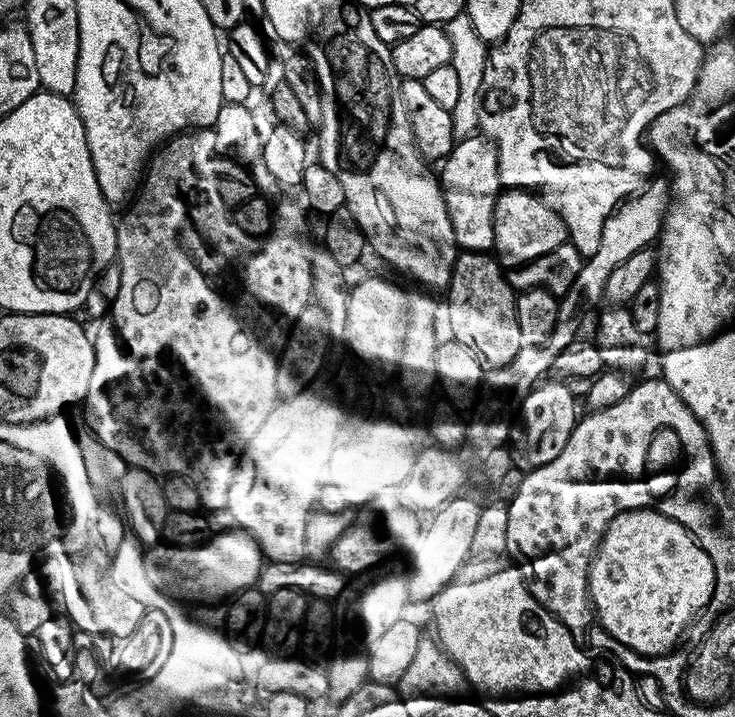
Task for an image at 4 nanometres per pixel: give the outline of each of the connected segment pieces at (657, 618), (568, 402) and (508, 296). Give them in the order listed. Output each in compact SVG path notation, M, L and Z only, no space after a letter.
M653 507L631 508L629 511L619 512L605 530L599 545L596 547L596 553L592 557L592 563L588 570L588 595L589 601L593 607L593 613L597 623L608 636L614 638L628 651L645 658L649 656L659 656L671 653L672 644L676 643L690 620L702 608L707 609L709 602L715 590L715 570L708 554L700 548L691 536L691 531L682 527L682 525L673 519L665 511L660 512L654 510Z
M541 382L520 401L518 413L520 417L514 420L506 451L511 467L520 468L523 473L533 472L538 466L546 466L546 462L554 462L558 454L562 454L562 446L570 442L570 434L578 419L578 400L566 390L564 382L548 384Z
M461 251L456 257L456 264L452 267L452 277L448 283L446 295L448 295L448 328L452 331L449 332L451 339L462 342L462 346L467 346L470 354L474 354L474 358L478 358L481 369L504 368L514 358L514 354L518 354L518 350L524 347L521 331L518 328L518 314L515 313L517 293L514 291L512 285L509 284L505 269L502 267L500 261L496 259L495 255L488 252Z

